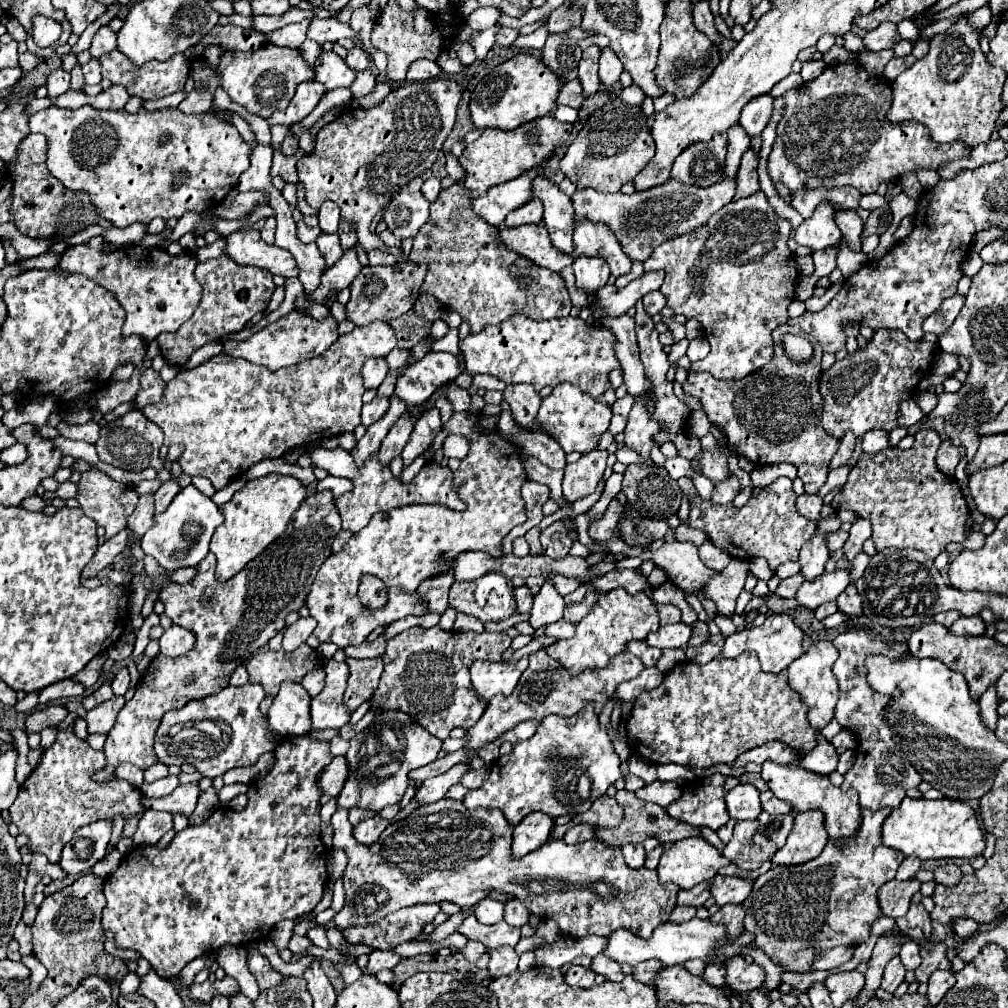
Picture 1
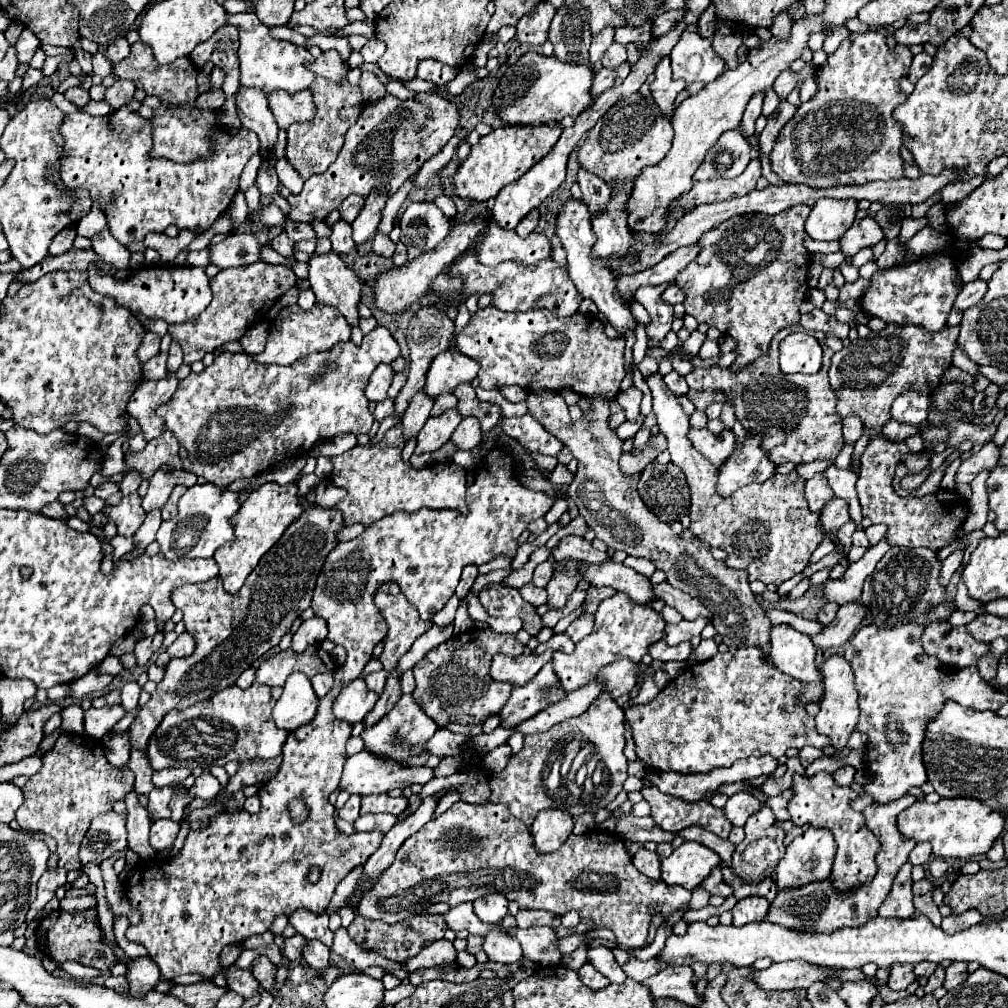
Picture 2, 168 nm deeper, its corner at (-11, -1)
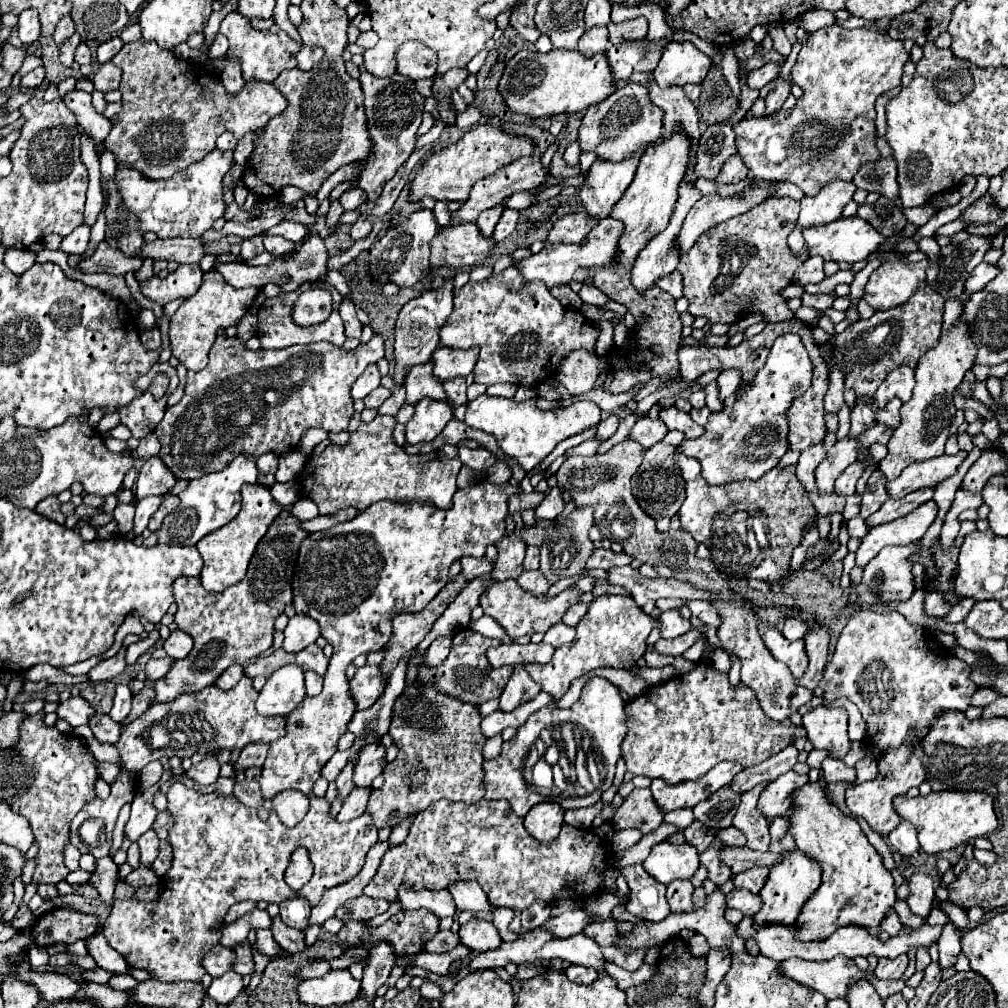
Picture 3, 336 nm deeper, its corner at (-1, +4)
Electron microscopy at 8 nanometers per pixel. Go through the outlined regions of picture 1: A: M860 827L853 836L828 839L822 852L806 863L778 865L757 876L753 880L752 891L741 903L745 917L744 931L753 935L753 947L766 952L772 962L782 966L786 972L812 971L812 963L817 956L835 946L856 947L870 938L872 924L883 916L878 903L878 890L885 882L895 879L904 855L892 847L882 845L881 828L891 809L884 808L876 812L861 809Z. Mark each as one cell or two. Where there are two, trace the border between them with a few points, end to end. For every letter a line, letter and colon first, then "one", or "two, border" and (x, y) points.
A: one

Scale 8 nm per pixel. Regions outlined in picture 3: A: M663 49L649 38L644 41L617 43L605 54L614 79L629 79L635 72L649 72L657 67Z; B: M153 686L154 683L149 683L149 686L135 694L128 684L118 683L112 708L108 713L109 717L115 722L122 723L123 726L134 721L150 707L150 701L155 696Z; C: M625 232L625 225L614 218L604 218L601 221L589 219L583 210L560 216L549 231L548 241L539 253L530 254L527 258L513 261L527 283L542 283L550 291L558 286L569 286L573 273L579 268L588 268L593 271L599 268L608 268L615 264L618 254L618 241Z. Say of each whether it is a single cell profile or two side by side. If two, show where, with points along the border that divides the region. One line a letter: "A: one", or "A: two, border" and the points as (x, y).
A: one
B: two, border (135, 694), (131, 700), (129, 712), (122, 722)
C: two, border (598, 221), (580, 243), (548, 241)

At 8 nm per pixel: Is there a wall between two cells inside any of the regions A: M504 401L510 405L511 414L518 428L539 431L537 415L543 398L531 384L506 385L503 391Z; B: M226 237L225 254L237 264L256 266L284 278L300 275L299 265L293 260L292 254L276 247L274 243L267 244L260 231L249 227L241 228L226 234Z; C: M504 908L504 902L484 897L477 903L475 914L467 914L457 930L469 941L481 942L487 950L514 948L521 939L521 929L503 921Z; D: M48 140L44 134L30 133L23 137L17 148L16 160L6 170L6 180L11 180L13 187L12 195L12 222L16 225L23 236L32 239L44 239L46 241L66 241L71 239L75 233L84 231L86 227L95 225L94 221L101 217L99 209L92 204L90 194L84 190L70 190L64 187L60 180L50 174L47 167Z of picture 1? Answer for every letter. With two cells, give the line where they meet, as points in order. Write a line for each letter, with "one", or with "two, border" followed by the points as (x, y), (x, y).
A: one
B: one
C: two, border (475, 914), (475, 917), (484, 924), (502, 921)
D: one

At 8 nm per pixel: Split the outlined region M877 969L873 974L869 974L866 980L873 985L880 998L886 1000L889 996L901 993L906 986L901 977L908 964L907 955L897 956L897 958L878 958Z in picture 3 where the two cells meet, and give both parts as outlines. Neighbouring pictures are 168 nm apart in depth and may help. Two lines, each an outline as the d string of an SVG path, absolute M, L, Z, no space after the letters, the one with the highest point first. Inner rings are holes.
M902 955L894 959L878 958L878 961L874 976L882 980L899 980L907 968L908 957Z
M869 974L866 977L866 980L873 985L877 994L879 994L880 998L886 1000L889 996L901 993L903 991L903 987L906 986L906 982L902 979L899 980L882 980L874 976L874 974Z

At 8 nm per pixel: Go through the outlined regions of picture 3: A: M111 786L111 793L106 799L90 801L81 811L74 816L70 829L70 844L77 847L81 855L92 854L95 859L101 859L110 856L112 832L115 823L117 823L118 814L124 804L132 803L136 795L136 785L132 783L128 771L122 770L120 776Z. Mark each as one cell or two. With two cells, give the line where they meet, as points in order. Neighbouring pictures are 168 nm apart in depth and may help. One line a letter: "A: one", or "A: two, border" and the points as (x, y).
A: one

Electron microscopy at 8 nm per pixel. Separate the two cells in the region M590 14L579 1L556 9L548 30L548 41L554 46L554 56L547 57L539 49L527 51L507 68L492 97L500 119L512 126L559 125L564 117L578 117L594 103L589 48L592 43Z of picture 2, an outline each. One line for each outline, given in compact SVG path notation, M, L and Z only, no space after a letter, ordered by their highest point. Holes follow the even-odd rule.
M579 1L556 9L548 30L548 41L554 46L557 59L566 63L590 64L589 16L589 11Z
M539 49L527 51L501 77L492 97L493 106L500 119L508 125L559 125L564 117L576 118L594 103L594 72L589 65L566 63L555 56L547 57Z

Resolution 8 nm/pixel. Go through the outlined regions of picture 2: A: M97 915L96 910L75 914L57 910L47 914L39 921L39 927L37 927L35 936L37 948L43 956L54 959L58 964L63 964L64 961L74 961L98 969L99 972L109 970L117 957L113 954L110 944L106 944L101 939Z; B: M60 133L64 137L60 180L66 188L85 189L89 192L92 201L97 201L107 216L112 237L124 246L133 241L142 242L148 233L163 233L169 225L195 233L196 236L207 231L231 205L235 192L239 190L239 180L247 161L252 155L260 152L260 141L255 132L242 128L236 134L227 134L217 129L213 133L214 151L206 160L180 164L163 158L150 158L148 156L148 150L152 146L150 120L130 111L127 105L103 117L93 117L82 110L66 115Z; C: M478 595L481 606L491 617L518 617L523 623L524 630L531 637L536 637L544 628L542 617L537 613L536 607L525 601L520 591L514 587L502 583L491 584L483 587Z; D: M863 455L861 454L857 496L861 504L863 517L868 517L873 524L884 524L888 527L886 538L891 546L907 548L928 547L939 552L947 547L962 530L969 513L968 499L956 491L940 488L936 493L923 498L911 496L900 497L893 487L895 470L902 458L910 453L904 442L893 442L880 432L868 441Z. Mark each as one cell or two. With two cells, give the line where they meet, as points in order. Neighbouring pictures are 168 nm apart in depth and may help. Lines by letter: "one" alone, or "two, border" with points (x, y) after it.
A: one
B: one
C: one
D: one

